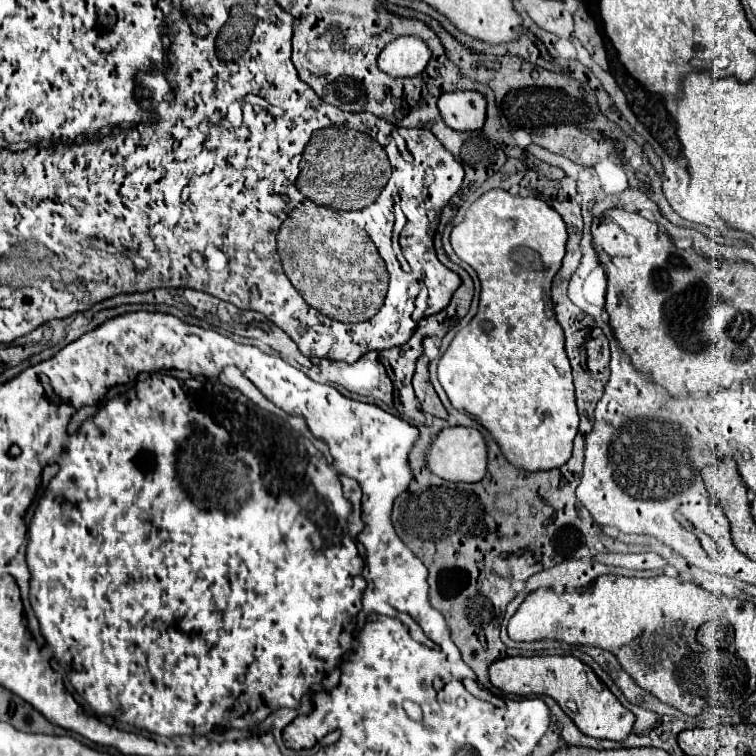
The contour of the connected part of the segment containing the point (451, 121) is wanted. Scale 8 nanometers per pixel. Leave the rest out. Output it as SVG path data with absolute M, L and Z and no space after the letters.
M451 91L439 97L443 121L455 131L477 131L485 123L485 97L475 91Z

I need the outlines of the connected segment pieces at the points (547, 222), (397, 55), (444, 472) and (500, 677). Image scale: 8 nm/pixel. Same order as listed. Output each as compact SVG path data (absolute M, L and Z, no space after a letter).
M501 189L487 191L473 201L465 213L465 221L455 225L451 233L453 251L477 271L483 289L477 315L455 335L449 349L439 359L439 383L451 405L481 421L499 443L505 459L525 471L543 471L565 465L565 461L571 459L573 439L579 427L571 365L563 347L565 337L555 319L553 303L549 301L551 279L561 267L565 243L567 229L557 211L541 199L513 197Z
M399 37L379 55L377 67L391 77L421 75L431 59L429 47L419 37Z
M471 427L441 429L425 453L425 467L437 477L443 477L447 481L465 481L465 483L481 481L487 471L487 447L481 433Z
M539 655L539 657L505 657L489 665L489 681L497 689L513 695L549 695L561 709L571 717L571 721L589 737L621 741L631 733L635 715L625 709L617 697L607 689L595 689L585 673L587 665L571 655Z

